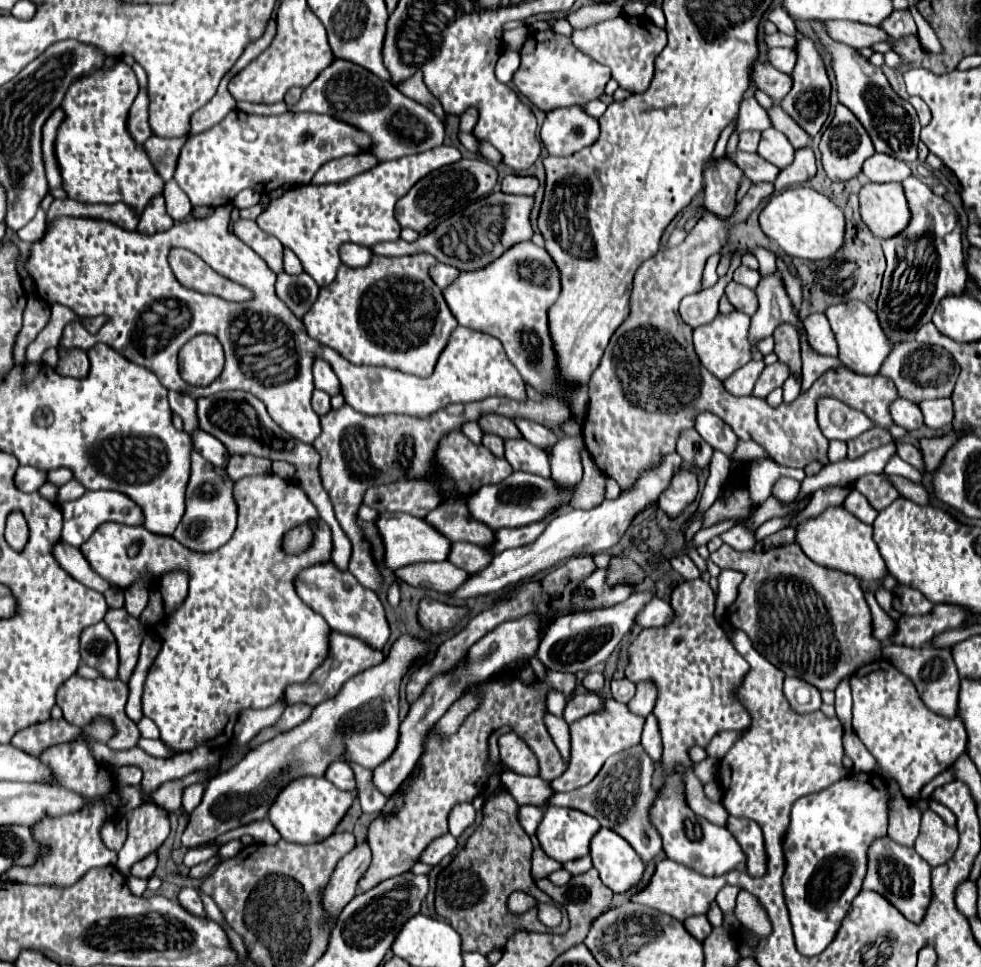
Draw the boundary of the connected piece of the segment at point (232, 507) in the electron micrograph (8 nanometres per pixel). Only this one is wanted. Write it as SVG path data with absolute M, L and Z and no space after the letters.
M197 450L191 454L191 478L187 484L187 510L181 524L173 532L175 540L197 552L213 552L229 542L237 524L237 504L233 498L233 480L229 480L223 468L207 462Z

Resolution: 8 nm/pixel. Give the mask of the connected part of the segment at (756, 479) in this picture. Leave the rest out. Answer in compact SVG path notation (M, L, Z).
M771 458L749 460L749 464L747 464L747 484L749 484L749 490L751 490L751 498L753 498L753 502L757 506L763 504L771 496L773 484L781 476L803 480L805 472L803 470L795 470L795 468L779 466Z

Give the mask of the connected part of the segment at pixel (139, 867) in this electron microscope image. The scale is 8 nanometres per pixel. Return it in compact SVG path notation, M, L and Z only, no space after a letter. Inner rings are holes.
M149 854L147 858L143 858L141 862L137 862L133 868L131 868L131 874L141 878L141 880L149 880L153 876L157 868L157 856L155 854Z

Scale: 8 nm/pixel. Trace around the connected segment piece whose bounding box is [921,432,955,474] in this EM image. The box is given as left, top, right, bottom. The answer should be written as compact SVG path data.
M955 432L943 436L943 438L923 438L921 440L921 452L925 458L925 466L927 466L927 474L933 472L941 458L945 456L945 452L955 444Z

